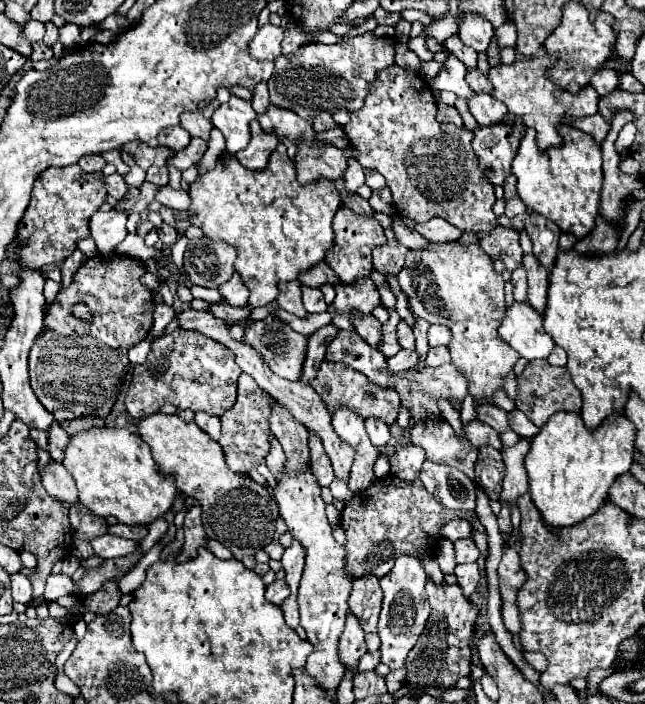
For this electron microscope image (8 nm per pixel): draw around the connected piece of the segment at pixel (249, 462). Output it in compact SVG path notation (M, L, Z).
M242 374L238 378L238 400L236 400L236 404L220 416L222 436L218 440L222 450L224 450L226 464L234 472L244 474L244 472L254 470L256 462L262 460L268 454L268 450L270 450L268 416L270 416L270 396L266 392L262 392L262 388L258 388L258 384L248 374Z

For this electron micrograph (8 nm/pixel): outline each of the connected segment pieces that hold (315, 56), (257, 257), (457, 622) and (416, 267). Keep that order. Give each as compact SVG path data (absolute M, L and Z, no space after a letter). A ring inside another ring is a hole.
M366 32L364 36L356 36L356 38L348 38L344 42L326 46L326 44L304 44L304 48L298 48L296 52L292 52L292 56L280 56L276 58L276 70L272 74L272 78L268 80L268 88L270 88L270 102L274 106L280 108L288 108L296 114L300 114L302 118L312 118L318 112L326 110L330 114L338 112L338 110L360 110L362 102L368 94L368 86L374 82L376 72L384 70L388 66L394 64L394 46L390 38L374 38L370 32Z
M284 144L276 146L264 170L250 170L230 154L220 156L220 160L212 170L198 174L198 178L190 184L188 194L192 200L188 210L190 222L198 226L204 232L204 236L214 240L224 240L236 248L238 258L234 268L250 290L248 304L252 308L274 302L278 296L278 280L280 282L296 280L300 272L322 262L326 258L326 252L334 244L332 218L342 204L340 194L334 188L334 184L328 184L328 180L320 180L320 184L310 184L310 186L298 184L294 162L288 158Z
M428 580L426 592L432 606L432 614L426 622L426 632L422 632L418 644L408 654L408 684L456 684L460 678L470 674L470 652L478 610L470 600L464 598L458 584L434 584L432 580Z
M436 242L428 244L428 248L422 250L408 250L406 254L406 264L398 272L398 280L402 290L408 294L410 308L414 316L426 318L430 324L442 324L450 328L452 332L452 342L448 344L452 364L464 372L468 378L468 390L474 398L486 396L486 400L492 400L492 394L502 388L506 372L510 372L520 358L518 352L504 344L498 336L498 326L504 318L506 302L504 302L504 280L502 274L494 270L492 258L482 252L478 244L464 244L464 242Z

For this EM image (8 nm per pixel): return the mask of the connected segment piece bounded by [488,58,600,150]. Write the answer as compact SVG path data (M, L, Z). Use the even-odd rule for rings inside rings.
M522 58L522 60L512 62L510 66L506 66L506 64L492 66L488 72L488 80L494 86L492 96L502 100L512 116L522 118L522 122L526 126L530 126L538 132L536 140L538 140L540 150L562 144L562 138L560 138L556 126L564 124L566 118L570 118L570 116L582 118L582 116L592 116L598 112L600 96L590 86L584 86L578 94L572 94L572 92L566 92L566 90L554 86L546 78L546 66L544 66L542 58Z

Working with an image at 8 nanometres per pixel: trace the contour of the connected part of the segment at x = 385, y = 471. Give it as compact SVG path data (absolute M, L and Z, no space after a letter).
M380 454L380 456L376 458L374 474L376 474L376 478L384 478L384 476L390 474L390 464L388 464L388 456L386 456L386 454Z

